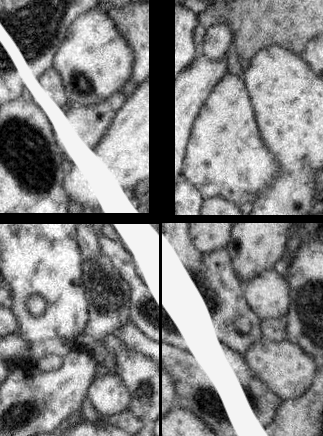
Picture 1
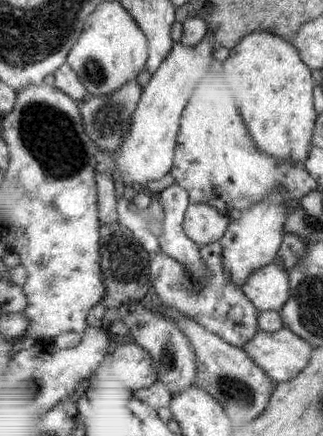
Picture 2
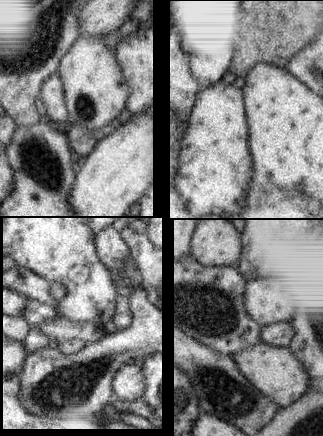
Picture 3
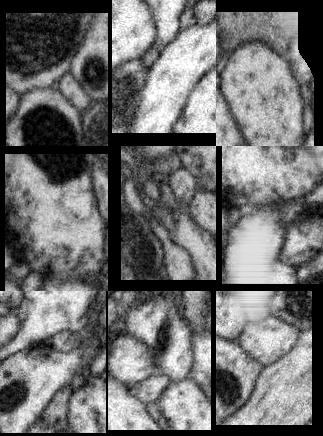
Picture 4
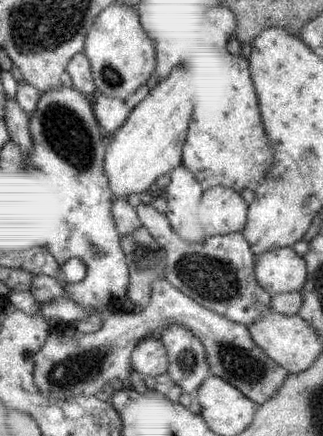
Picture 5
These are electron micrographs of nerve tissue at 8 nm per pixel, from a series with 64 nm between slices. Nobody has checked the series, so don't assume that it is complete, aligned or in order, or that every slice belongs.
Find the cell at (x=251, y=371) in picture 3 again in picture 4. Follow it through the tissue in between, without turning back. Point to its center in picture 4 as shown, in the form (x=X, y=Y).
(x=270, y=340)

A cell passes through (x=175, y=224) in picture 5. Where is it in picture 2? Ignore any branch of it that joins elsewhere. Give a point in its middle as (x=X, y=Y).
(x=176, y=200)

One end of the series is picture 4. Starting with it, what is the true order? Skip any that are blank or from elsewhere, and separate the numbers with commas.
4, 2, 1, 5, 3

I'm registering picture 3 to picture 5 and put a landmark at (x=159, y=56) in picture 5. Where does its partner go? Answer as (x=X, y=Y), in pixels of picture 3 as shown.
(x=134, y=81)

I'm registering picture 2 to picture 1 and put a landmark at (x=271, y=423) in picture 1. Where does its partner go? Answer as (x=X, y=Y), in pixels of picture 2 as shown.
(x=261, y=409)

